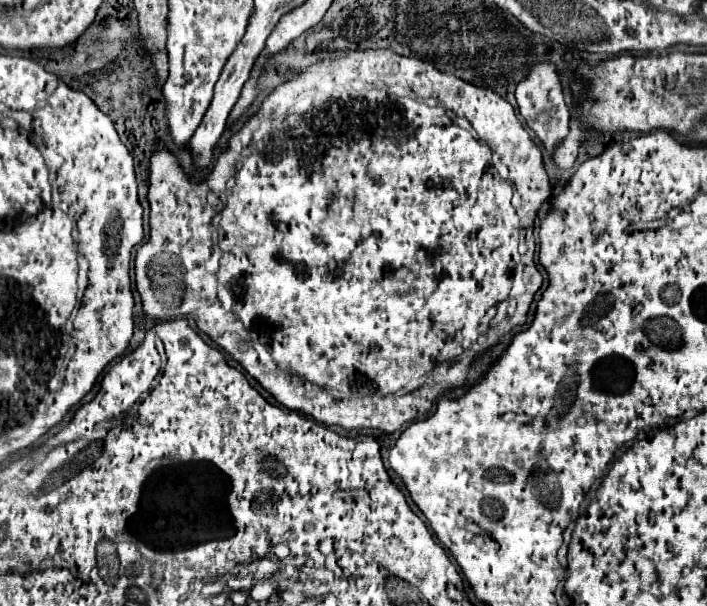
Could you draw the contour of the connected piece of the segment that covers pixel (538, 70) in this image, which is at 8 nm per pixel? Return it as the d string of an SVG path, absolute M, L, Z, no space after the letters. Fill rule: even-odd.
M548 59L538 61L530 69L530 73L516 85L516 101L518 101L518 109L520 109L520 115L524 117L526 125L538 135L538 139L544 143L544 147L552 153L554 145L558 141L562 141L570 131L568 129L570 111L564 101L562 79L560 79L556 65L552 65L552 61L548 61Z

